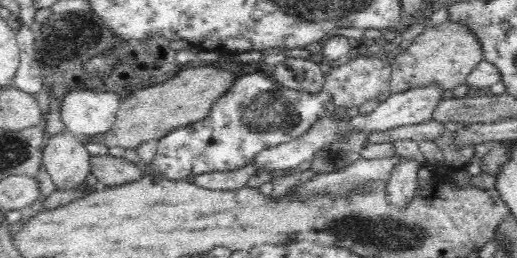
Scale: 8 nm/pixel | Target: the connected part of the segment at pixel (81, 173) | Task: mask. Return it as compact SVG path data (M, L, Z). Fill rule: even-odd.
M66 131L47 143L42 163L56 190L87 188L89 176L94 175L92 155L80 140Z

